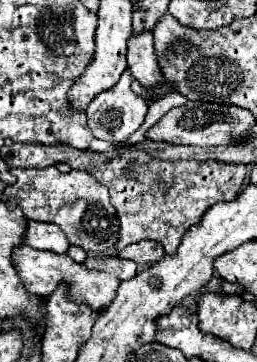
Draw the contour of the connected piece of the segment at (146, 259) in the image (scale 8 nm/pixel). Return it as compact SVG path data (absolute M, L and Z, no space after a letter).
M140 240L140 242L128 244L126 248L122 248L118 256L134 260L138 264L154 264L156 260L164 258L164 248L160 248L160 244L152 240Z

